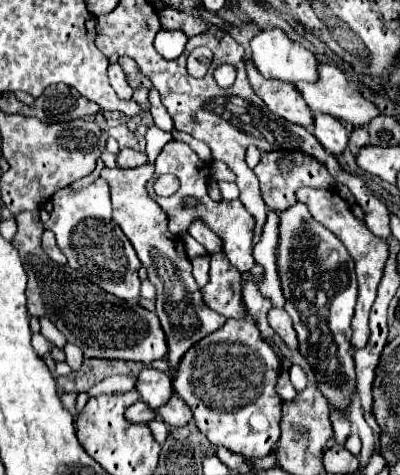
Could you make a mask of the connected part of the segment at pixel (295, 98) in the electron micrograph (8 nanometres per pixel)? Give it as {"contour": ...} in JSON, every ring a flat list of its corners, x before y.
{"contour":[[247,60,247,76,255,94,267,104,267,108,273,114,299,126,313,124,313,114,293,84,281,80,269,80,261,76,261,72,257,72,251,60]]}

